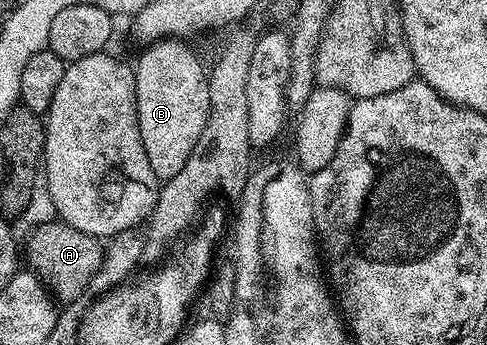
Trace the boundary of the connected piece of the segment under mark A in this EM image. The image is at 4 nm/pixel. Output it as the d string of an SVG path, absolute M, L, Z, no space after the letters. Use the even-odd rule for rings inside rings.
M60 219L45 221L29 237L29 261L32 272L47 283L52 296L61 303L73 303L77 296L92 286L93 277L99 271L103 245L96 237L79 231Z

